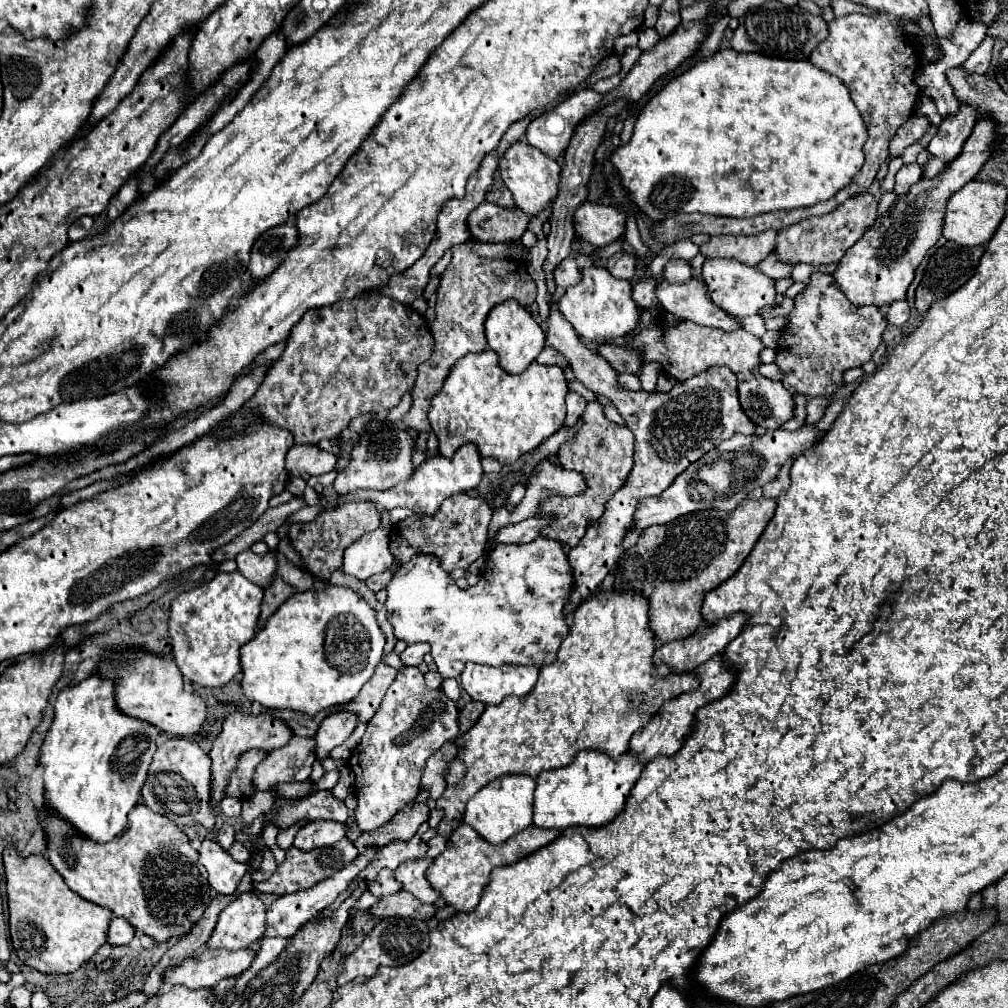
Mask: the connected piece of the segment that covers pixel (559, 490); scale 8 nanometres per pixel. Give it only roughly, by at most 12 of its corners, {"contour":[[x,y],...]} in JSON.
{"contour":[[540,462],[514,512],[494,510],[490,534],[536,514],[542,500],[586,490],[582,474]]}

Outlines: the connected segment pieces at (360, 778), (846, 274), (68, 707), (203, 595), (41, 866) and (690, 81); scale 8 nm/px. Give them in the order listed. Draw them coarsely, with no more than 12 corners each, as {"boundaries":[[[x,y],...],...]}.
{"boundaries":[[[402,668],[348,760],[356,824],[386,824],[458,708]],[[982,116],[938,176],[920,178],[838,262],[856,306],[906,298],[942,236],[948,198],[1000,134]],[[114,684],[64,688],[40,746],[42,814],[110,842],[158,730]],[[238,570],[172,600],[188,682],[224,686],[256,634],[262,588]],[[4,850],[10,936],[44,974],[78,970],[110,910],[44,856]],[[698,60],[612,154],[650,218],[832,198],[866,124],[810,60]]]}

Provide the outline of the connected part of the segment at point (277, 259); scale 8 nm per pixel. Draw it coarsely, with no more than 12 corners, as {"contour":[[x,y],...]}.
{"contour":[[294,226],[266,230],[250,250],[248,272],[260,280],[274,272],[298,240]]}

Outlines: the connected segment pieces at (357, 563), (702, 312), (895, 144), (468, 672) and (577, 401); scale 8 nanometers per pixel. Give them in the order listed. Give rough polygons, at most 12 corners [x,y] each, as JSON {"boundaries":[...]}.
{"boundaries":[[[380,526],[344,550],[342,570],[360,580],[394,562]],[[700,278],[660,280],[656,298],[680,320],[742,328],[710,302]],[[914,114],[890,140],[890,158],[918,142],[930,120]],[[466,664],[460,686],[472,700],[498,704],[526,696],[536,666]],[[576,392],[566,394],[562,428],[578,424],[587,401]]]}

